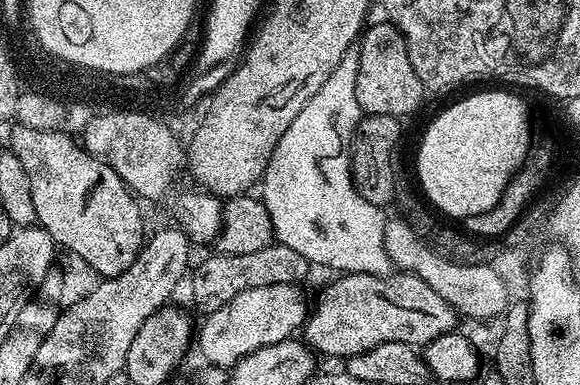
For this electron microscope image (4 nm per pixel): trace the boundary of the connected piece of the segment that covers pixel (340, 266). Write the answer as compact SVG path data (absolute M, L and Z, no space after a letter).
M350 49L339 65L335 65L331 77L319 85L319 93L315 93L315 97L303 105L299 117L287 125L287 133L279 137L279 145L275 145L275 153L271 153L271 161L260 180L259 195L270 213L276 242L287 245L287 249L295 249L295 253L299 253L299 257L309 264L330 267L337 271L333 273L387 275L390 274L391 264L385 248L386 212L371 205L371 201L358 193L351 174L353 137L363 118L361 106L355 97L355 77L358 73L359 57L356 50Z

